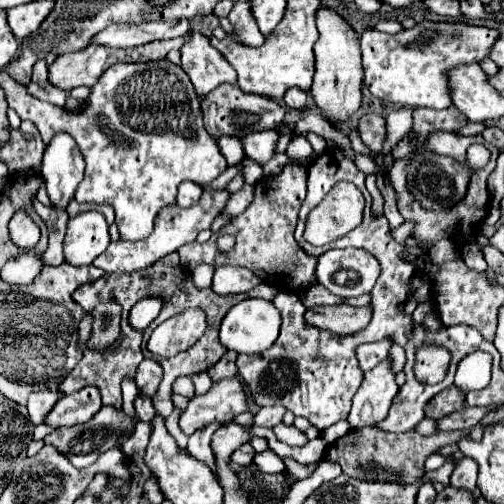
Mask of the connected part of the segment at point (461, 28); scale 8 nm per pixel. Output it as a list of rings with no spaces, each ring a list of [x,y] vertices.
[[[423,21],[417,23],[413,29],[405,29],[397,35],[387,35],[379,33],[377,29],[365,29],[361,35],[361,53],[363,53],[363,71],[365,79],[363,83],[375,95],[377,99],[401,107],[431,107],[431,109],[445,109],[451,105],[449,99],[449,87],[447,87],[447,77],[445,71],[449,71],[455,65],[461,63],[479,63],[483,57],[487,57],[491,45],[497,41],[499,31],[487,29],[487,27],[477,27],[477,25],[467,25],[467,23],[431,23]]]

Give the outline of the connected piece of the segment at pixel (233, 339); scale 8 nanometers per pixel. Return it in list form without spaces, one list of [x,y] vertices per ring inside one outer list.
[[[245,299],[235,307],[231,307],[229,313],[225,315],[221,325],[221,343],[237,353],[261,353],[275,343],[279,327],[281,327],[281,313],[271,301]]]

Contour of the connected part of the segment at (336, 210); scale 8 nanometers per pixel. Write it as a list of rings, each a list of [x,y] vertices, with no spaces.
[[[337,183],[327,197],[307,217],[305,241],[311,245],[329,245],[361,223],[365,199],[353,183]]]

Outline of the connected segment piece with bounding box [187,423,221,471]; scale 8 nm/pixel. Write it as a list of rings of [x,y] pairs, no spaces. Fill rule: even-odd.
[[[209,423],[209,427],[201,427],[201,431],[195,431],[193,435],[189,435],[189,443],[187,449],[189,453],[207,463],[213,471],[215,471],[215,459],[213,459],[213,451],[211,451],[211,435],[221,427],[221,423]]]

